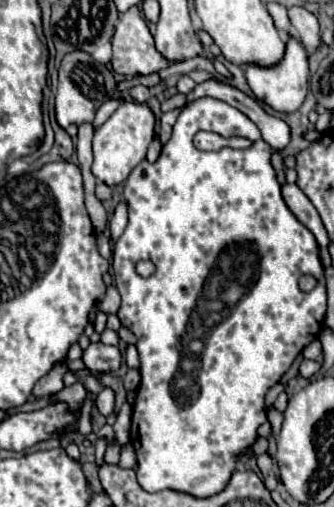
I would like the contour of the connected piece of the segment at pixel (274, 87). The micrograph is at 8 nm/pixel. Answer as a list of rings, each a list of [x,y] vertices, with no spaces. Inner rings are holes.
[[[290,36],[286,40],[286,54],[282,58],[282,62],[278,66],[272,68],[260,68],[260,66],[246,66],[244,74],[246,74],[246,82],[250,86],[250,90],[254,92],[254,96],[268,104],[272,110],[276,112],[296,112],[302,102],[306,100],[308,94],[308,62],[306,62],[306,50],[304,46],[298,42],[298,38]]]

